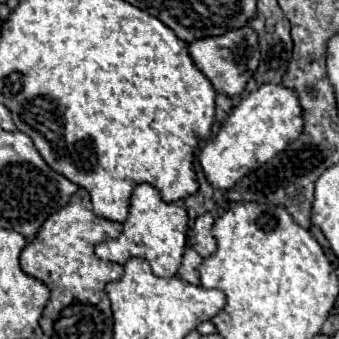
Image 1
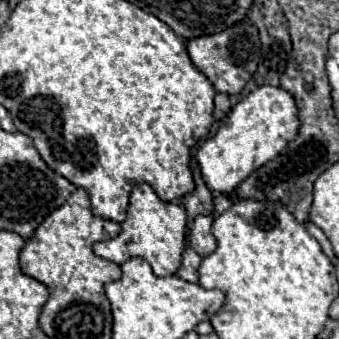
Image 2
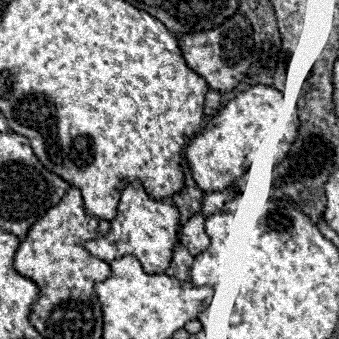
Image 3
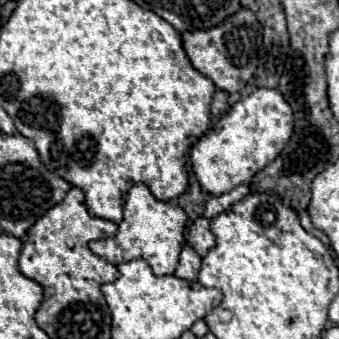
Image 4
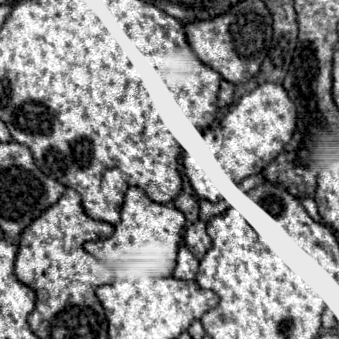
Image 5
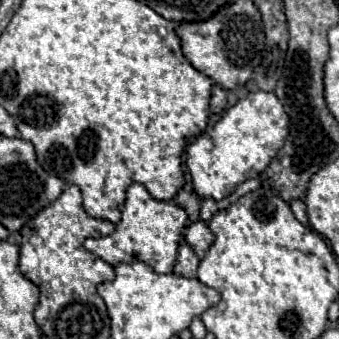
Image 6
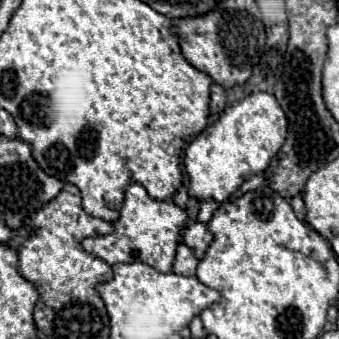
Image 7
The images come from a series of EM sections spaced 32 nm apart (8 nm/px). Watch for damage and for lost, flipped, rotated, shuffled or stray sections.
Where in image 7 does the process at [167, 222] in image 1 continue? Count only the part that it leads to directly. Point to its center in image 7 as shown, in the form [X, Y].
[148, 232]

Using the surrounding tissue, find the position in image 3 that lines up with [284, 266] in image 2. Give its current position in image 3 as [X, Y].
[297, 269]

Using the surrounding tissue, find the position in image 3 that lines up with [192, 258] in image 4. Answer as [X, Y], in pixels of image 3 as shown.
[184, 256]

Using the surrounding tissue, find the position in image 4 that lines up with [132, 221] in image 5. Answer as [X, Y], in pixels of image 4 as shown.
[134, 219]

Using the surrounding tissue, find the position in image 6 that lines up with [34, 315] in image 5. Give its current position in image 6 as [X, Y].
[40, 309]

